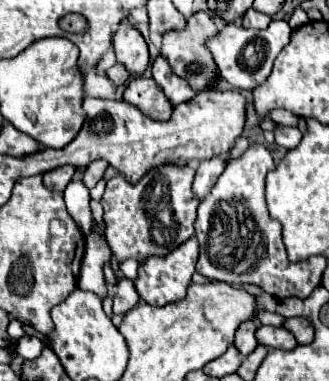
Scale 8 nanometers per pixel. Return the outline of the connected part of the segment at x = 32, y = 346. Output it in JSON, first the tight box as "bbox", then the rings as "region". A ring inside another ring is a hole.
{"bbox":[16,335,43,360],"region":[[[24,335],[18,340],[16,353],[25,360],[35,359],[41,354],[43,343],[34,336]]]}

